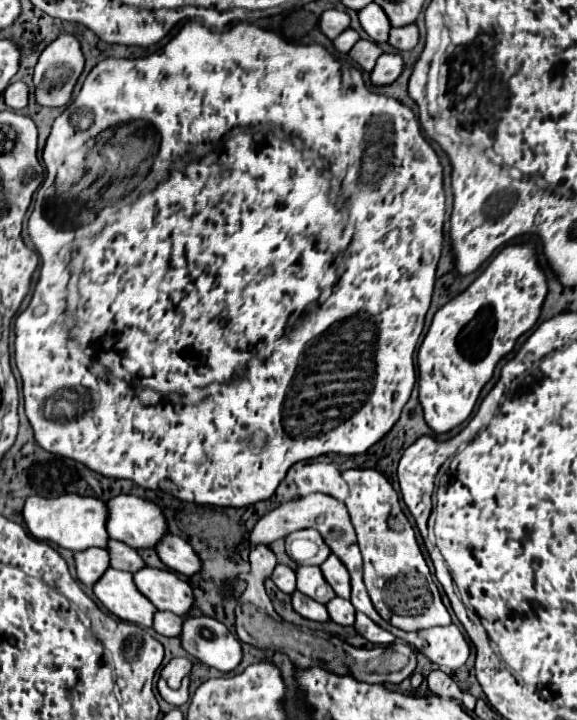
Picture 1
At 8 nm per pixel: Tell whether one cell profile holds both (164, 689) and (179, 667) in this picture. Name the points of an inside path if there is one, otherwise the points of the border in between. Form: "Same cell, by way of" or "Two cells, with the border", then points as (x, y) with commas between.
Two cells, with the border (161, 678), (165, 679), (167, 685), (169, 685), (171, 689), (177, 690), (181, 688), (182, 680), (186, 676), (190, 676)

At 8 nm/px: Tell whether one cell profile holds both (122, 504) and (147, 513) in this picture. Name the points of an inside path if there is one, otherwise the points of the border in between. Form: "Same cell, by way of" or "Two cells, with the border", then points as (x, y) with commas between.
Same cell, by way of (135, 505)

